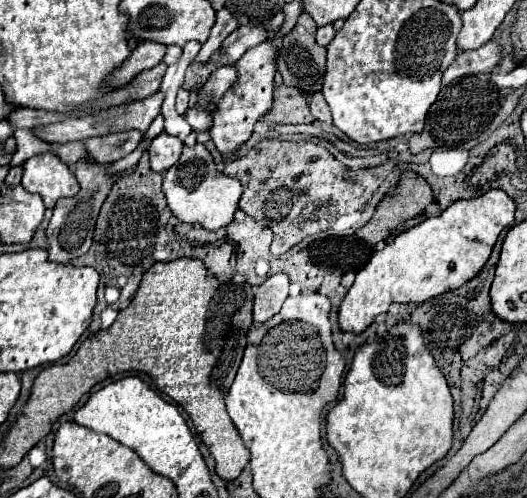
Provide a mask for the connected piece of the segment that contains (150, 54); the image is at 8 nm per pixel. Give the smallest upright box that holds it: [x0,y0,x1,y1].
[109,41,165,87]

